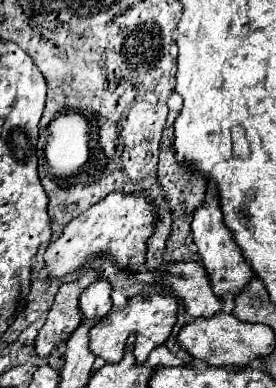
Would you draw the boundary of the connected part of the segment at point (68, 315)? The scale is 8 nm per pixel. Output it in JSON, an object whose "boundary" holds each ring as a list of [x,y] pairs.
{"boundary":[[[90,269],[84,275],[80,275],[76,281],[60,285],[54,305],[48,311],[48,319],[36,337],[36,353],[40,357],[46,357],[60,341],[66,341],[70,333],[82,323],[82,313],[78,309],[78,297],[98,277],[100,273]]]}

